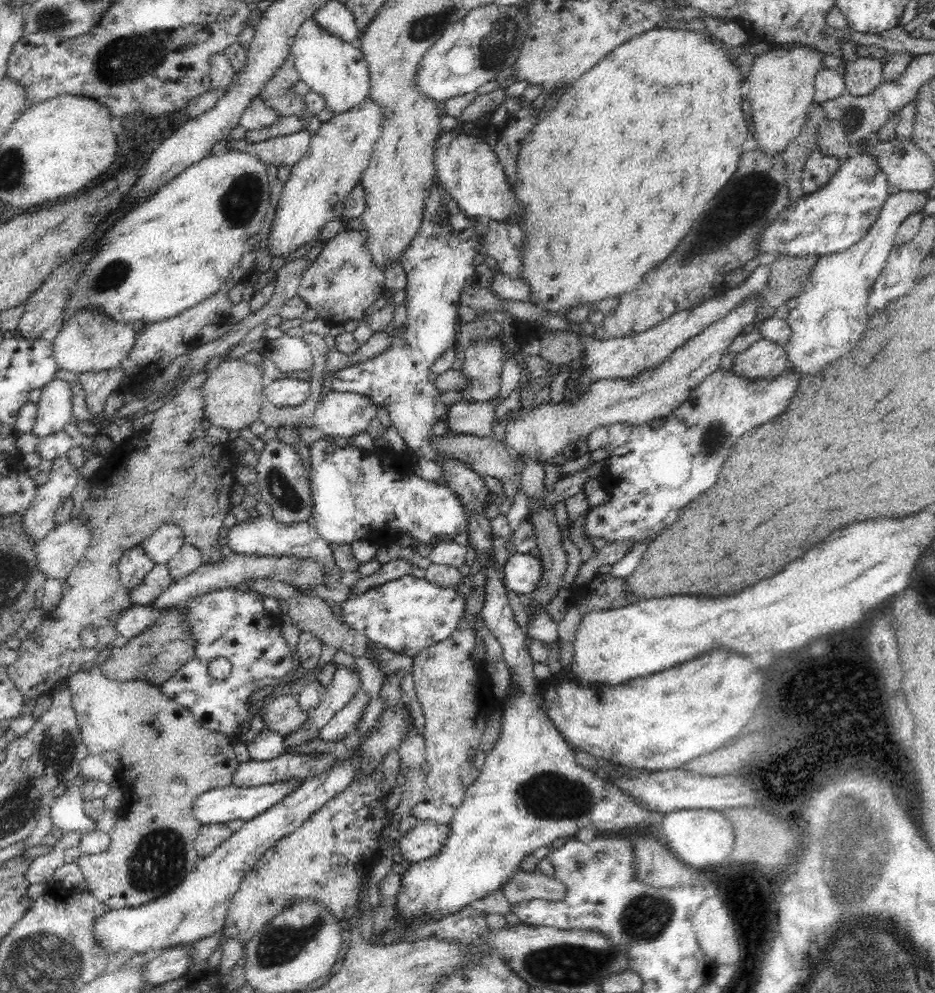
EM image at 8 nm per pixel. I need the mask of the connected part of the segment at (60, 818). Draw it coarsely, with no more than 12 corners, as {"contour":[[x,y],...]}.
{"contour":[[78,772],[72,785],[51,804],[53,826],[63,833],[98,829],[83,809]]}

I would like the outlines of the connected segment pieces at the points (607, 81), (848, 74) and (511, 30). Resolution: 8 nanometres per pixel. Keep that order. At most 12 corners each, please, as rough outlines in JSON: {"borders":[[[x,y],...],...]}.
{"borders":[[[633,36],[518,155],[530,304],[634,290],[736,172],[747,81]],[[858,57],[842,71],[846,89],[866,96],[883,83],[882,60]],[[486,4],[443,31],[415,89],[439,105],[513,66],[523,5]]]}

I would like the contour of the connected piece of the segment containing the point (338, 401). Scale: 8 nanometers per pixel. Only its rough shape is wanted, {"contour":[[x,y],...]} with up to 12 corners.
{"contour":[[326,389],[314,424],[327,438],[367,430],[378,405]]}

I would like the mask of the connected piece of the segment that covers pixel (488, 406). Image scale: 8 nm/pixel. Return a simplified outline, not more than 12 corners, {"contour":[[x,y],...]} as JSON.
{"contour":[[499,394],[445,410],[454,435],[490,436]]}

